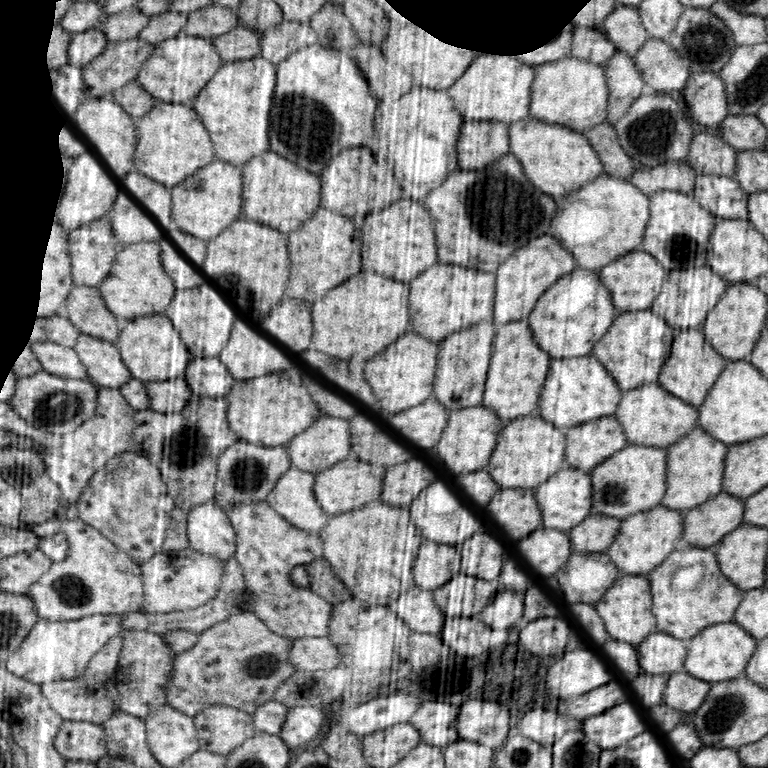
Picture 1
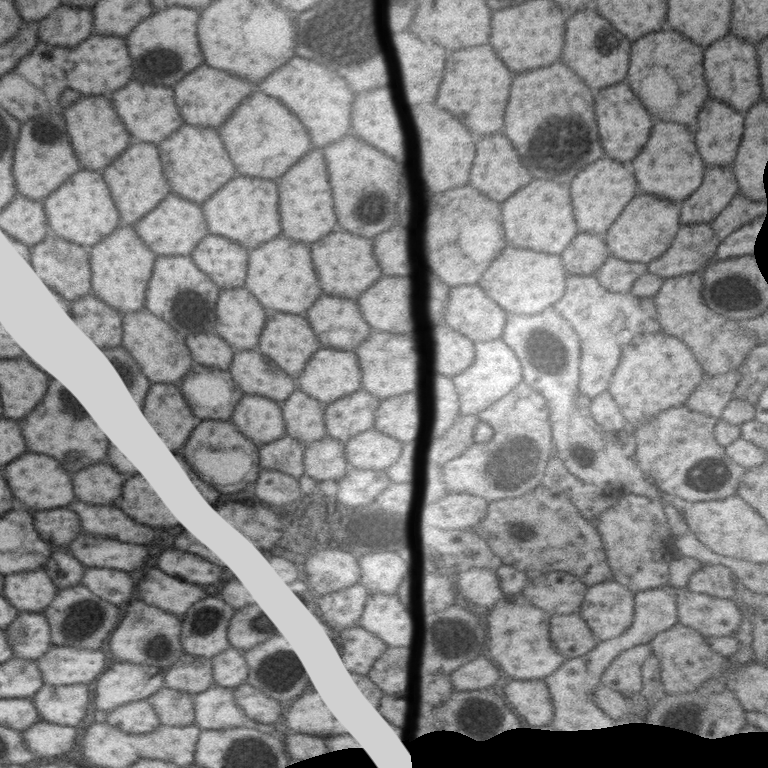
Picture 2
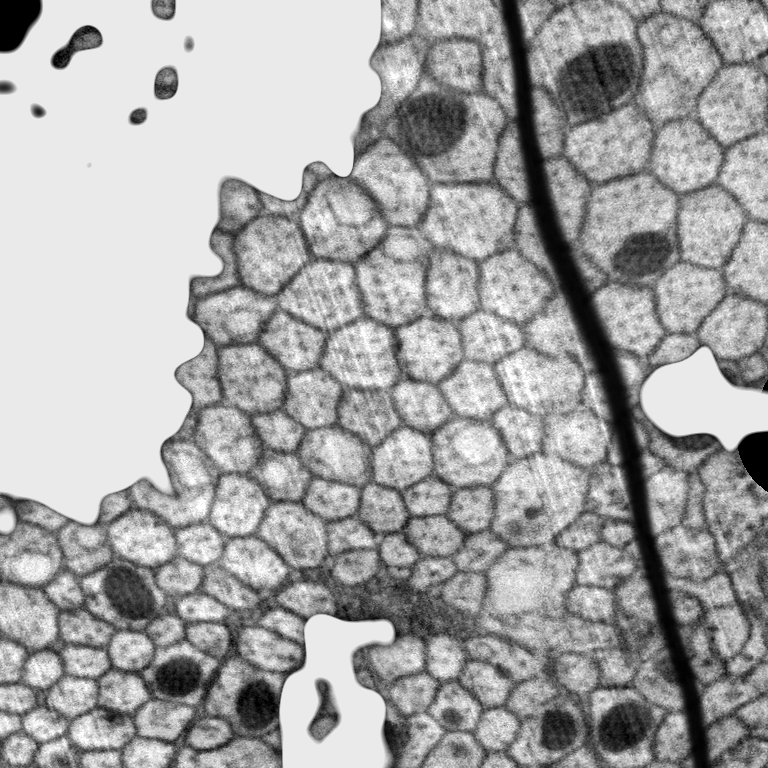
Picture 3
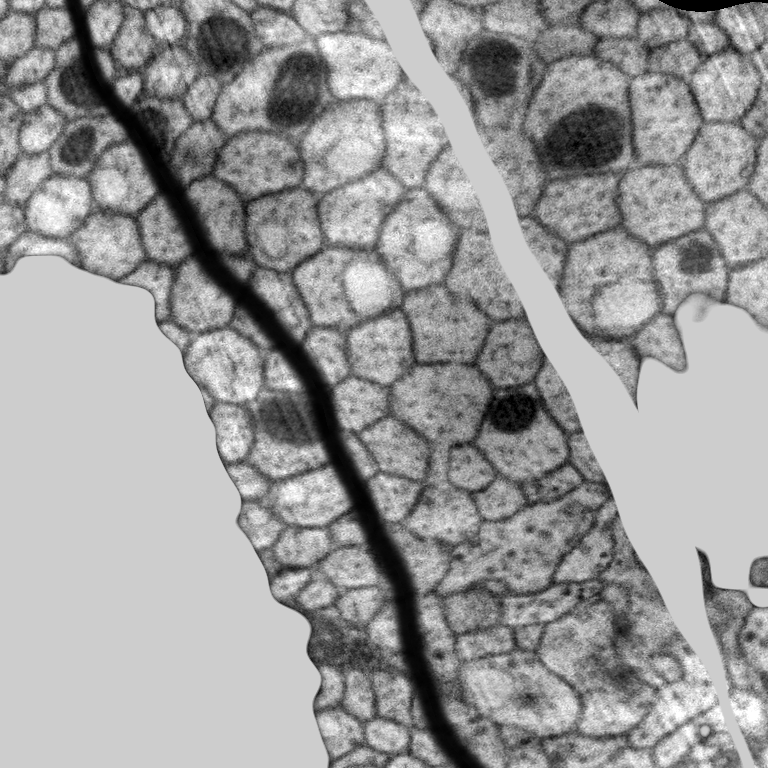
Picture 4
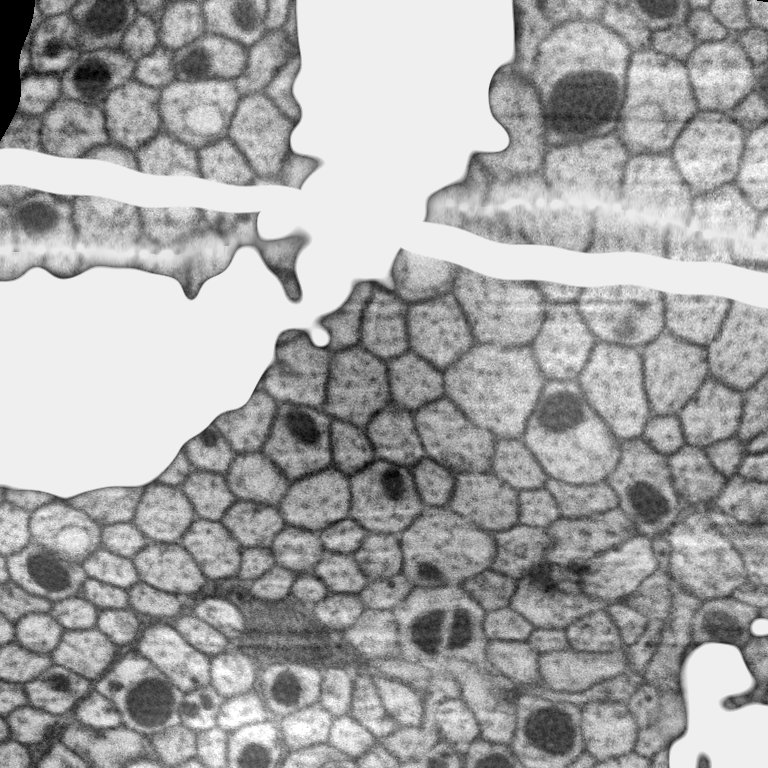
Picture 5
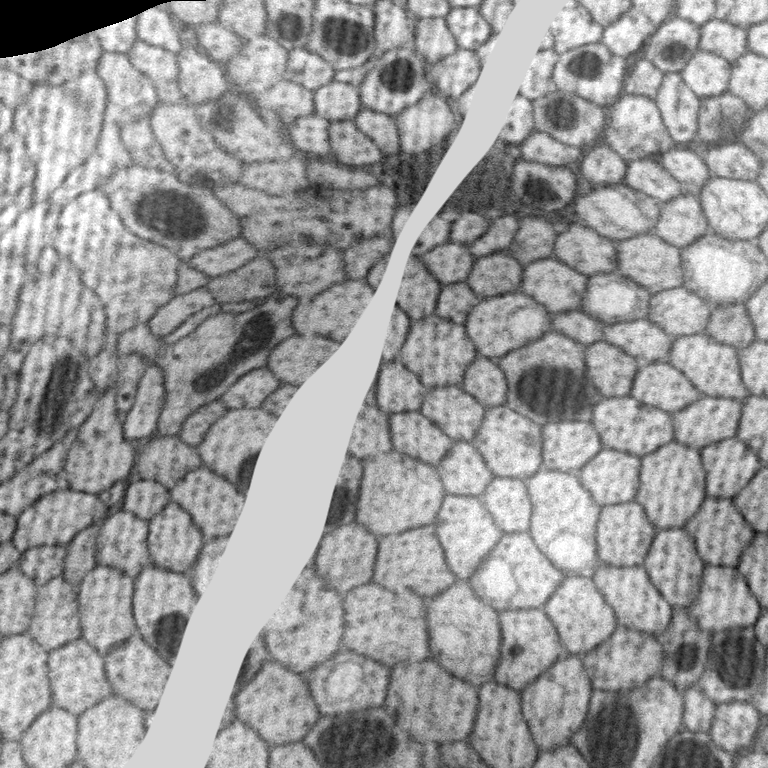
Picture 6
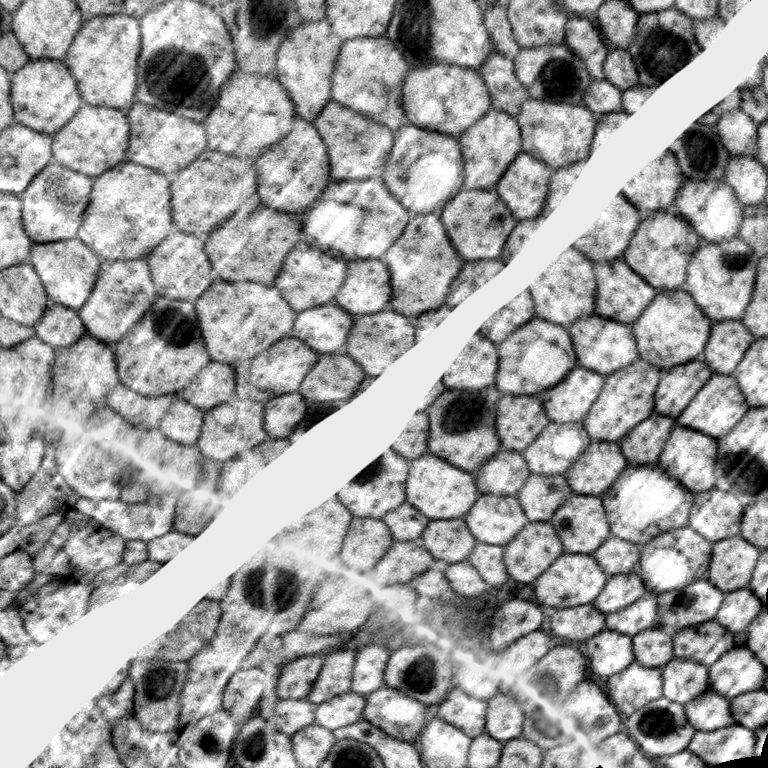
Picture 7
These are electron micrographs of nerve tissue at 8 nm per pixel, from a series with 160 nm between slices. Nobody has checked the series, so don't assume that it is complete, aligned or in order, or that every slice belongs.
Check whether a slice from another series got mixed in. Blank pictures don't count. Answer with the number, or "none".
none

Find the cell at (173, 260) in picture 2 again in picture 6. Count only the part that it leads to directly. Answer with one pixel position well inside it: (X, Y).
(658, 383)

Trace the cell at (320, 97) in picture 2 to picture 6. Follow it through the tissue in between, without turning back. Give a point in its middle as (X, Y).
(577, 609)

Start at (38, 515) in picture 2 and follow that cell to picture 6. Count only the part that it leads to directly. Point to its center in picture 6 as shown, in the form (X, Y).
(651, 177)

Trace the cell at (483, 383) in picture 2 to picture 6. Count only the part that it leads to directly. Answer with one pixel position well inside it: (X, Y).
(251, 390)

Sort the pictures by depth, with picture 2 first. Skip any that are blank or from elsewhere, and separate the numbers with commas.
2, 1, 3, 5, 7, 4, 6

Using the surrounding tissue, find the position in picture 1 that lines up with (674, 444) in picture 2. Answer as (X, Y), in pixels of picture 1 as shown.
(106, 562)

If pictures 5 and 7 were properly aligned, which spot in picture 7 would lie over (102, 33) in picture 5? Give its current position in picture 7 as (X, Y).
(656, 62)

